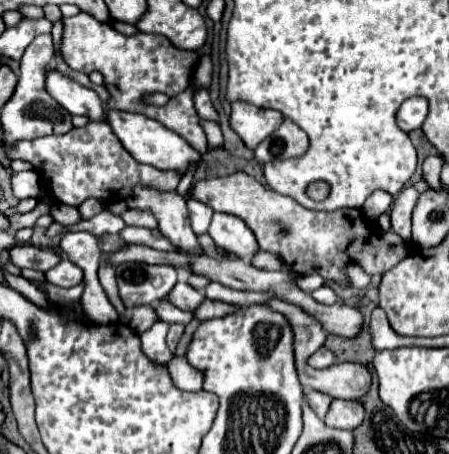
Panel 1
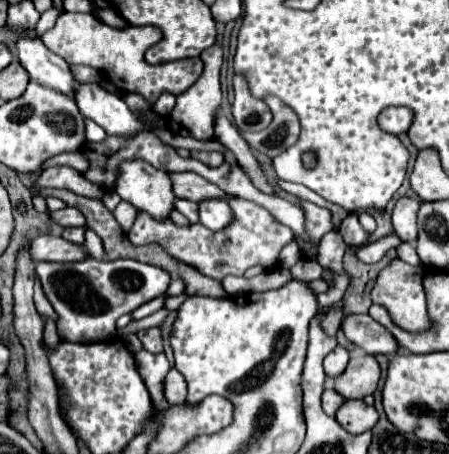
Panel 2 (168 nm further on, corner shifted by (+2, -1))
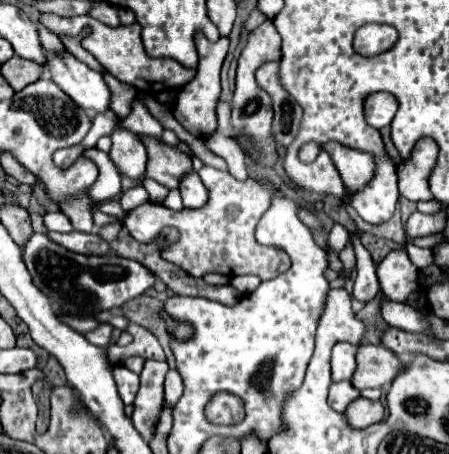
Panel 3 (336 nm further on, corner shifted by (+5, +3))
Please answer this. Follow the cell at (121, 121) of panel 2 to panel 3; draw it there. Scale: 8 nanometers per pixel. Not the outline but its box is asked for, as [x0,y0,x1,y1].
[48,53,112,115]

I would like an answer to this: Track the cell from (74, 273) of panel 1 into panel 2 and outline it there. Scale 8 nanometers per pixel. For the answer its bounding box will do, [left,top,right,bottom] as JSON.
[37,257,171,343]

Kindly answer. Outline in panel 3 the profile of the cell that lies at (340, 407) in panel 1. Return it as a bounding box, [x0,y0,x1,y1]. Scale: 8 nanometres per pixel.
[344,397,384,429]

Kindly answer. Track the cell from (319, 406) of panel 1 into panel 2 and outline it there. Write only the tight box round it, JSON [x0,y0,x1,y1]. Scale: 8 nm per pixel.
[323,389,345,417]

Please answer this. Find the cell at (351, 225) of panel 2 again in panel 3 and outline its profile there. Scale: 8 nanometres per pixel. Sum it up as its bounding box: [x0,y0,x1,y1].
[328,223,350,251]

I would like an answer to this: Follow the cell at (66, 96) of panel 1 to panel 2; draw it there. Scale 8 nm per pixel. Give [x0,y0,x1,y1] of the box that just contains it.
[15,37,75,97]

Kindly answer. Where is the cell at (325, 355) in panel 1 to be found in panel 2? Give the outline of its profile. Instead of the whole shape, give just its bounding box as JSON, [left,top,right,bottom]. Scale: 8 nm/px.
[323,345,349,379]

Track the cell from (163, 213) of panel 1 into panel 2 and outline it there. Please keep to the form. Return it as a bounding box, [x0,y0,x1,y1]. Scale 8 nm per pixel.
[115,161,175,219]

